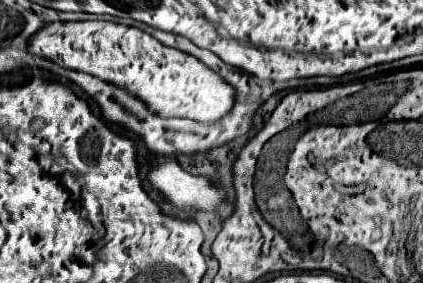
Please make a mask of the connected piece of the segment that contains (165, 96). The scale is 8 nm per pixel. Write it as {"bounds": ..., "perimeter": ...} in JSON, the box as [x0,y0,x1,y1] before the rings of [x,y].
{"bounds":[27,20,235,124],"perimeter":[[[83,20],[83,22],[47,22],[43,24],[29,40],[27,40],[27,52],[33,56],[43,56],[53,62],[57,62],[61,68],[77,70],[91,74],[107,84],[119,86],[141,102],[147,104],[147,108],[153,110],[153,114],[161,118],[189,118],[201,124],[217,124],[221,122],[235,106],[235,90],[229,82],[223,82],[219,74],[209,70],[203,62],[195,60],[187,52],[181,52],[177,48],[163,46],[159,40],[155,40],[151,34],[125,26],[115,22],[103,22],[103,20]]]}

